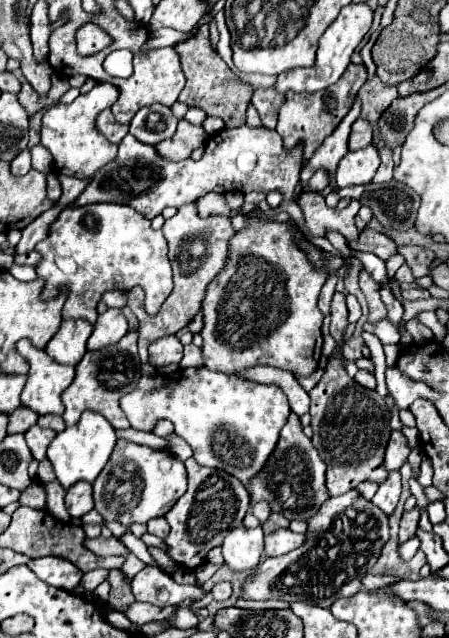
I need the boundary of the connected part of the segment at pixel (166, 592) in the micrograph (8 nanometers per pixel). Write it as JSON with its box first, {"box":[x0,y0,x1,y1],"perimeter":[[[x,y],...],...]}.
{"box":[132,566,206,606],"perimeter":[[[146,566],[134,576],[132,592],[136,600],[154,606],[176,606],[186,598],[202,598],[206,595],[206,592],[196,585],[176,584],[166,572],[152,566]]]}

